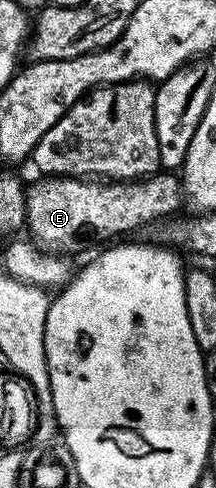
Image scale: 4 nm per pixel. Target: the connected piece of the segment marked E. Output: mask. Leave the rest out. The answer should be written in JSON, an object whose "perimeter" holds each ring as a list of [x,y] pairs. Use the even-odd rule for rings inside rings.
{"perimeter":[[[170,171],[151,173],[137,181],[49,175],[38,180],[42,181],[26,189],[25,228],[30,229],[29,236],[35,245],[59,255],[76,252],[90,233],[116,239],[120,233],[130,233],[141,225],[153,226],[163,219],[173,218],[177,214],[174,212],[184,205],[181,180]]]}

